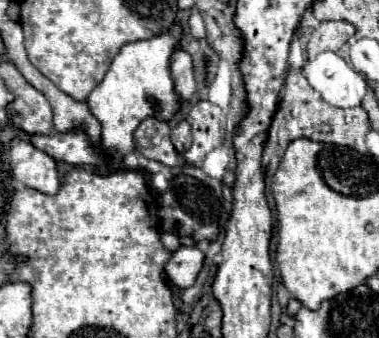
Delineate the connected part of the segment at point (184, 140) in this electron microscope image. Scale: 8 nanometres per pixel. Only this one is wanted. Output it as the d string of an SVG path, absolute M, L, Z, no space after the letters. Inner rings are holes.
M181 120L181 122L171 130L171 142L173 142L173 146L175 146L175 150L177 150L179 154L183 154L183 152L191 146L191 142L193 142L191 126L189 126L185 120Z

